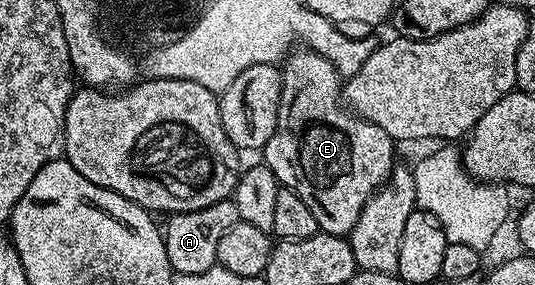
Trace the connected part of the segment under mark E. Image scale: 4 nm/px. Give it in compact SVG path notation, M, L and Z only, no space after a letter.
M308 47L294 48L292 52L284 58L283 68L281 69L279 115L275 123L275 131L263 150L263 156L265 156L263 157L263 161L264 164L269 166L269 170L275 174L277 180L281 182L284 188L291 190L292 193L297 193L299 199L303 199L303 203L307 203L307 207L311 207L311 215L315 215L317 228L320 232L330 233L336 237L345 237L352 231L355 227L355 223L359 219L359 215L363 211L363 207L367 201L371 199L373 192L389 178L389 174L392 173L395 168L395 162L393 162L393 148L395 148L394 139L391 135L387 135L387 131L383 131L383 127L375 127L375 123L363 120L362 117L358 117L356 113L347 108L343 100L343 78L337 73L336 67L334 67L328 59L324 58L321 54L317 54L316 51Z

